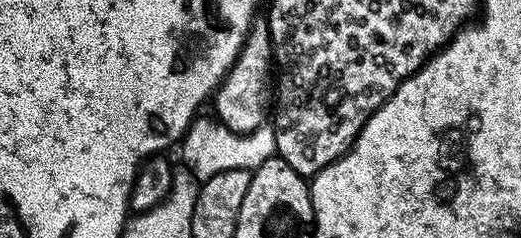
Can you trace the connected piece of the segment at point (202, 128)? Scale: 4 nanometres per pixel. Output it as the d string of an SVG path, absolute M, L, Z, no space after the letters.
M205 114L195 116L190 128L180 141L182 160L186 163L183 165L199 181L220 174L224 170L259 168L269 156L275 155L273 127L263 126L251 132L234 132L228 126L224 126L221 120L213 115L210 116Z

